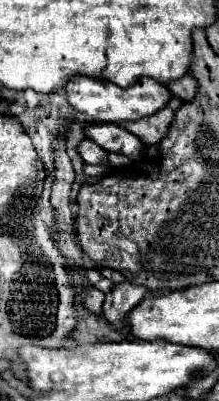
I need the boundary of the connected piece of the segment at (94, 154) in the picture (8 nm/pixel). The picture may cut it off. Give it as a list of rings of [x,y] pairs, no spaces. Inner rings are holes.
[[[88,138],[78,144],[78,154],[86,164],[106,164],[106,158],[108,158],[108,152],[102,150],[100,146],[96,146]]]

